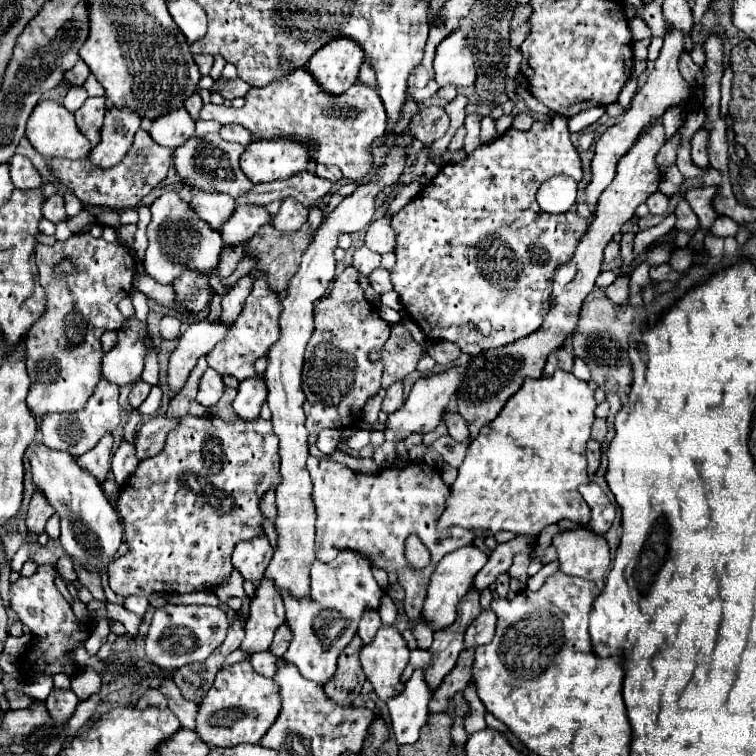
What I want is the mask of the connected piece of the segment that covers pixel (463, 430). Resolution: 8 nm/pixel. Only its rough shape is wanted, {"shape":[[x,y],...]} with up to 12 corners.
{"shape":[[444,411],[448,435],[468,441],[468,427],[458,413]]}

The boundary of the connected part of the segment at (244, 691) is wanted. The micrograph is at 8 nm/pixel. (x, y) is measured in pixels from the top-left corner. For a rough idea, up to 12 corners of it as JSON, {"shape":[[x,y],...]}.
{"shape":[[250,661],[216,675],[196,715],[214,747],[258,743],[280,687]]}

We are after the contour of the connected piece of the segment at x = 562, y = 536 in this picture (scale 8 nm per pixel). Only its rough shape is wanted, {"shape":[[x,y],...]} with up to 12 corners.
{"shape":[[576,529],[554,535],[562,573],[606,577],[604,537]]}

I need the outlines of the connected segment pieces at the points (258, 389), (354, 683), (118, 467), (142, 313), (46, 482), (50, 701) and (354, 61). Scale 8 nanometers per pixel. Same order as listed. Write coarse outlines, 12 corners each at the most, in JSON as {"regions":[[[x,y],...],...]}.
{"regions":[[[244,379],[232,409],[244,421],[258,419],[268,389]],[[360,637],[344,649],[324,695],[352,705],[366,675],[360,665]],[[122,441],[112,457],[116,483],[126,483],[139,460],[135,443]],[[130,289],[136,319],[146,321],[148,301],[142,291]],[[46,445],[32,481],[60,543],[92,571],[122,543],[116,509],[76,457]],[[52,691],[46,709],[66,723],[78,705],[72,691]],[[352,39],[316,51],[308,73],[324,93],[356,83],[364,51]]]}

